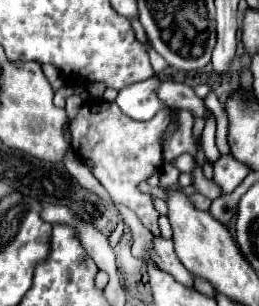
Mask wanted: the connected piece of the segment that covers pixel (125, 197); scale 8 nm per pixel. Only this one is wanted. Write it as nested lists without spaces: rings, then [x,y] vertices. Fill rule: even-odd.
[[[88,101],[79,108],[69,128],[73,136],[73,152],[101,182],[109,196],[115,202],[131,208],[145,228],[149,228],[153,234],[159,234],[159,214],[153,208],[151,196],[143,194],[139,190],[139,184],[159,172],[159,168],[163,166],[159,138],[163,136],[163,130],[167,130],[167,110],[161,110],[155,118],[147,122],[141,122],[123,114],[115,102]]]

